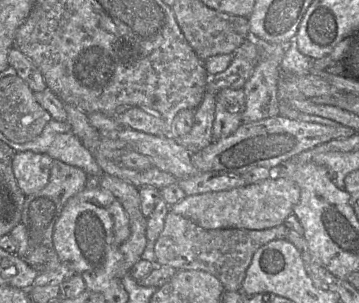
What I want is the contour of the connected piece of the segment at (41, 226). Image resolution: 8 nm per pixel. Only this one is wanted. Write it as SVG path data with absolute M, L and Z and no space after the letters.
M53 159L47 185L40 191L25 197L21 223L27 231L28 247L21 259L37 272L51 271L60 265L53 244L54 226L66 202L85 188L86 181L87 174L82 169Z

